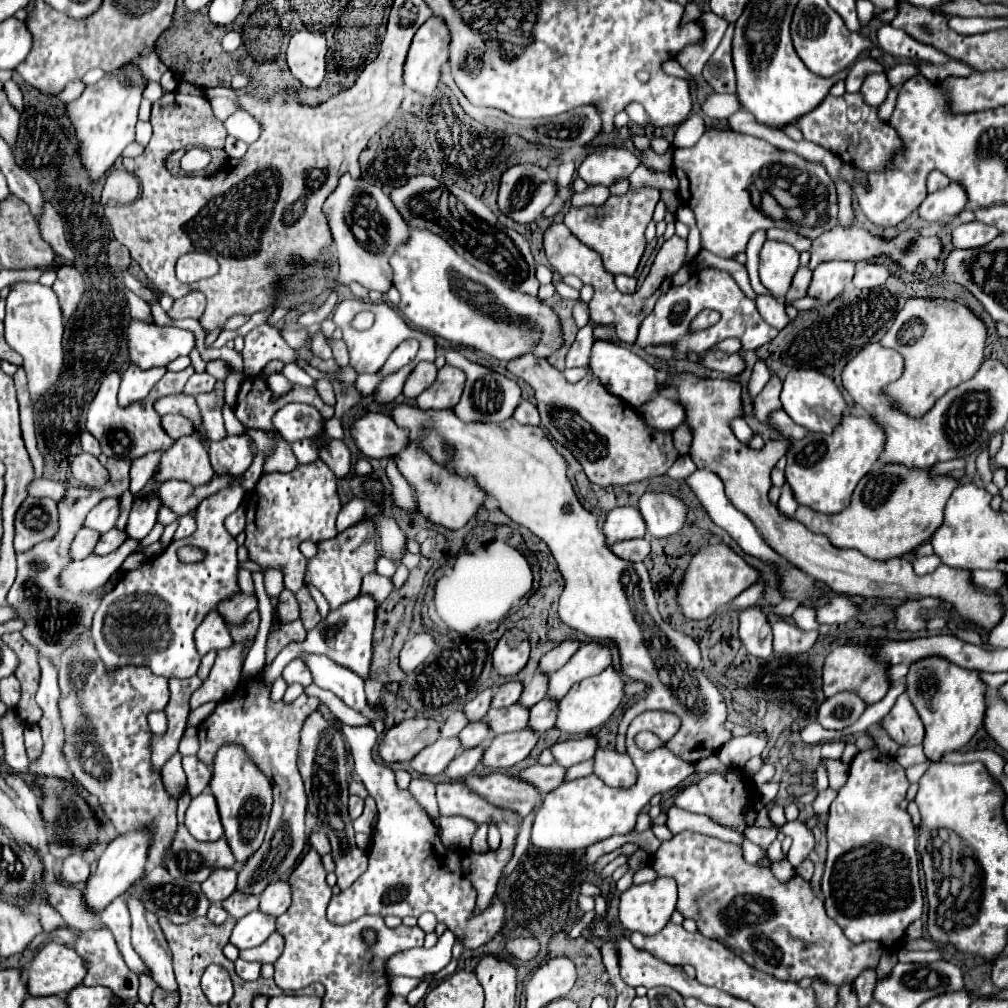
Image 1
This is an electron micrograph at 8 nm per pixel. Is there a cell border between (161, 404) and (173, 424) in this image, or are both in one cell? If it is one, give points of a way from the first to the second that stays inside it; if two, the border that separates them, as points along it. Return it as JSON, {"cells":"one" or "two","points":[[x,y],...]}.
{"cells":"two","points":[[161,416],[169,414],[183,415],[184,417],[186,417],[186,419],[191,420],[191,422],[195,424],[197,433]]}

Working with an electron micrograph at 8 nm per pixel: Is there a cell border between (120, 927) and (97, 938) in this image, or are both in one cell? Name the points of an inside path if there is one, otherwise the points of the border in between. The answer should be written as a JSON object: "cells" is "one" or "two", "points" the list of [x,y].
{"cells":"two","points":[[102,926],[106,926],[112,932],[128,969],[139,976]]}

